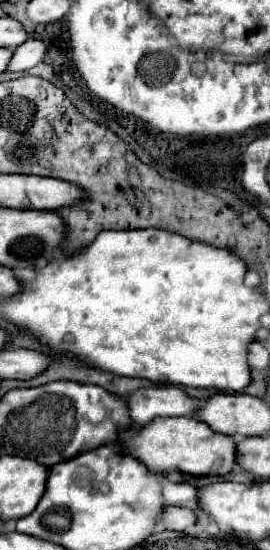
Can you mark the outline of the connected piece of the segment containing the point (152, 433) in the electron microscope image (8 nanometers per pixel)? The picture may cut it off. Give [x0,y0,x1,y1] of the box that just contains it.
[119,416,237,476]

